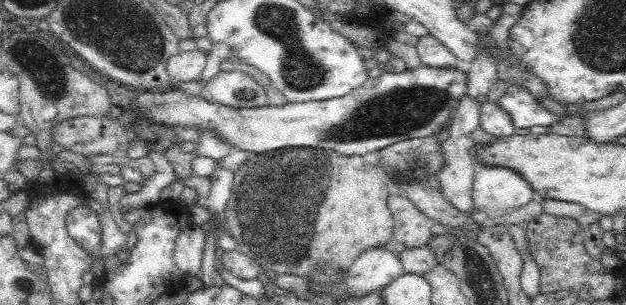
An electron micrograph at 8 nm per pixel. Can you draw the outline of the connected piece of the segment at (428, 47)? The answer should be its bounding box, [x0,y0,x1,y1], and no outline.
[416,34,471,72]

